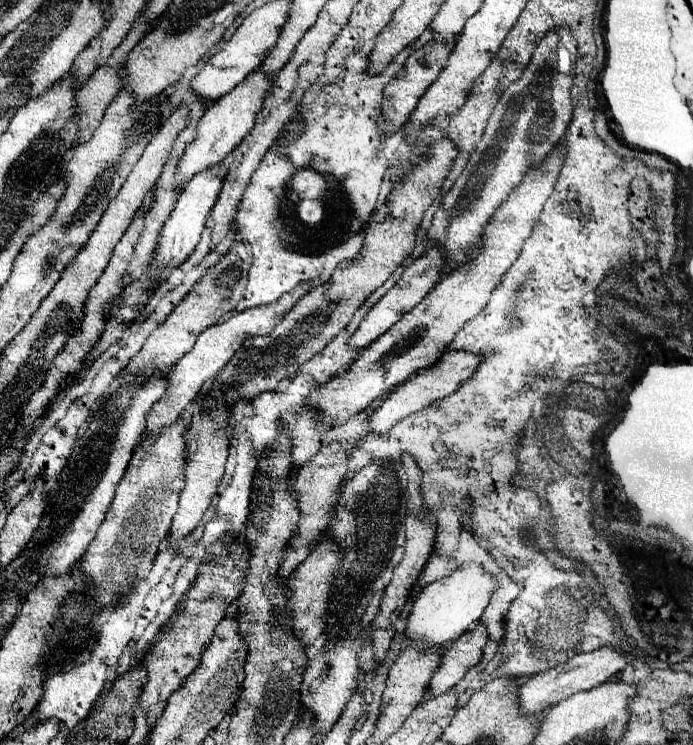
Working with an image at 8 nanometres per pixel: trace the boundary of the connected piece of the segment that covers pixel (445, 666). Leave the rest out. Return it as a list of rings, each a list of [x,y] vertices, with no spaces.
[[[477,625],[473,627],[473,631],[467,631],[465,635],[461,635],[457,643],[449,643],[449,647],[445,647],[441,655],[439,667],[431,677],[431,683],[423,699],[435,699],[447,693],[453,685],[457,685],[465,677],[467,669],[479,663],[485,639],[487,639],[485,627]]]

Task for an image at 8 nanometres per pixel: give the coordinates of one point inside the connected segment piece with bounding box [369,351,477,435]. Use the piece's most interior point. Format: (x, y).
(445, 376)

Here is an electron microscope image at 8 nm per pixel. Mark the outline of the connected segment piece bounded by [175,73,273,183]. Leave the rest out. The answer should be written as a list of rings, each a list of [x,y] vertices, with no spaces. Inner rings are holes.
[[[251,73],[229,95],[223,95],[221,99],[217,99],[217,103],[213,103],[213,107],[205,109],[205,115],[201,117],[201,121],[197,125],[195,141],[191,141],[185,147],[185,151],[179,159],[179,165],[175,171],[175,179],[177,179],[175,183],[187,183],[197,173],[205,171],[207,167],[219,165],[241,143],[241,139],[253,129],[255,117],[261,111],[263,99],[265,99],[271,83],[273,83],[273,79],[269,79],[269,83],[265,83],[265,79],[253,79],[253,73]]]

